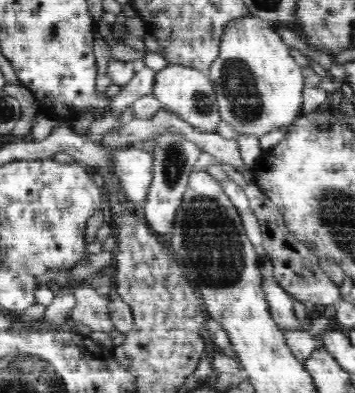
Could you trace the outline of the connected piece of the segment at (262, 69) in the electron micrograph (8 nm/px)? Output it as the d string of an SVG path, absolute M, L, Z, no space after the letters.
M254 16L229 21L220 38L218 57L211 63L210 78L216 94L216 101L221 120L232 124L241 134L258 136L259 138L274 128L293 124L301 114L303 87L305 78L302 67L289 53L290 47L283 43L281 36L275 31L272 21L258 19Z

